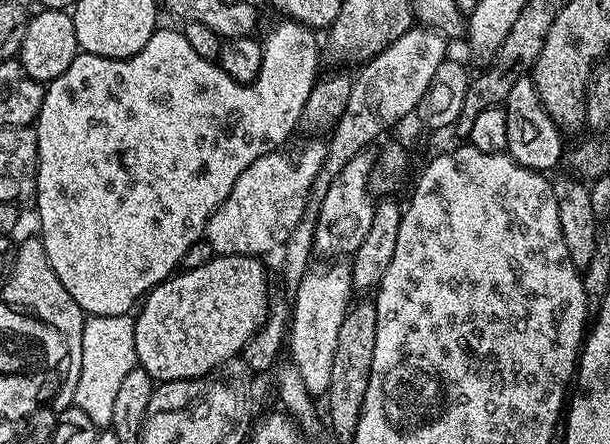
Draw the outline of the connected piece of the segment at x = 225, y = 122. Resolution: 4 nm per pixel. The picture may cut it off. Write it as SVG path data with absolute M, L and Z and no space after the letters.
M278 20L267 32L262 42L262 63L260 72L254 82L237 82L224 72L217 61L200 56L192 44L188 44L185 33L181 29L165 30L159 28L154 35L131 58L105 58L80 52L45 87L46 95L38 113L36 129L38 131L38 222L42 225L40 241L48 256L48 264L52 264L52 272L64 284L68 296L80 304L86 316L120 316L130 314L145 299L147 293L165 282L181 267L184 252L192 248L192 244L203 241L206 225L216 212L216 208L232 192L232 184L240 180L240 172L248 168L260 156L277 151L290 138L290 133L302 122L304 104L308 104L308 96L314 83L320 77L318 70L318 38L313 29L293 20Z

